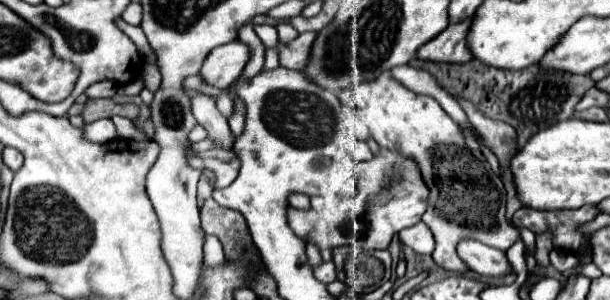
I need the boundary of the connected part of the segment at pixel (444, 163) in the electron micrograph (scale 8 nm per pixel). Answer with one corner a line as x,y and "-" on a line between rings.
382,73
376,81
354,85
352,87
354,105
358,107
358,115
364,121
364,125
370,129
372,139
382,147
396,153
402,153
404,157
416,161
420,175
428,187
428,207
422,215
422,221
430,227
436,239
436,251
432,253
432,259
454,273
466,273
468,265
458,257
458,243
462,239
474,239
480,243
486,243
490,247
508,251
518,239
520,231
506,219
506,191
498,175
492,171
490,163
484,159
480,151
474,151
466,145
462,129
448,117
448,113
428,95
418,95
410,89
406,89
402,83
394,81
390,73

